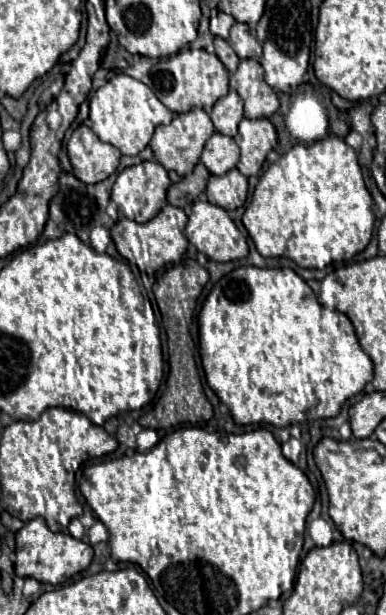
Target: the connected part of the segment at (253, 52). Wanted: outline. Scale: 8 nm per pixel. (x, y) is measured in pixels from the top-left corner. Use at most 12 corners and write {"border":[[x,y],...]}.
{"border":[[234,22],[230,46],[240,58],[262,56],[250,26]]}

